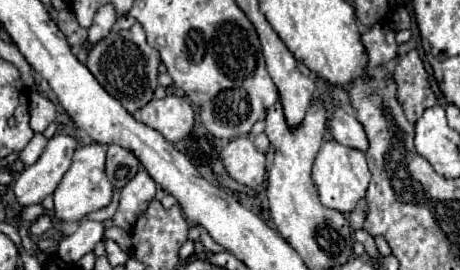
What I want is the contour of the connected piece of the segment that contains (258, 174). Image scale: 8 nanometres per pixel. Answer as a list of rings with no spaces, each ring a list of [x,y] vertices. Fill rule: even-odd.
[[[234,138],[222,152],[226,172],[240,184],[260,188],[266,176],[266,156],[256,150],[250,138]]]

